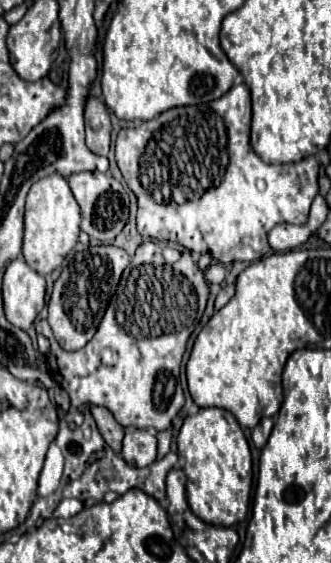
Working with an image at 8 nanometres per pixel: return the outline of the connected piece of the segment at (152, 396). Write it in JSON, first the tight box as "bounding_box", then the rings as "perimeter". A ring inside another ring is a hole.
{"bounding_box":[35,241,209,431],"perimeter":[[[143,241],[137,247],[131,265],[125,269],[122,276],[117,293],[111,299],[95,337],[83,349],[73,353],[59,349],[47,319],[41,319],[35,325],[35,331],[49,339],[51,343],[49,373],[69,393],[73,407],[101,405],[109,409],[117,419],[117,423],[123,427],[163,431],[171,427],[173,417],[181,411],[185,403],[185,395],[179,379],[179,367],[187,339],[193,333],[193,329],[199,325],[199,319],[205,311],[209,285],[205,281],[203,271],[193,263],[189,255],[183,255],[175,265],[167,265],[161,257],[161,247],[155,245],[153,241]]]}

